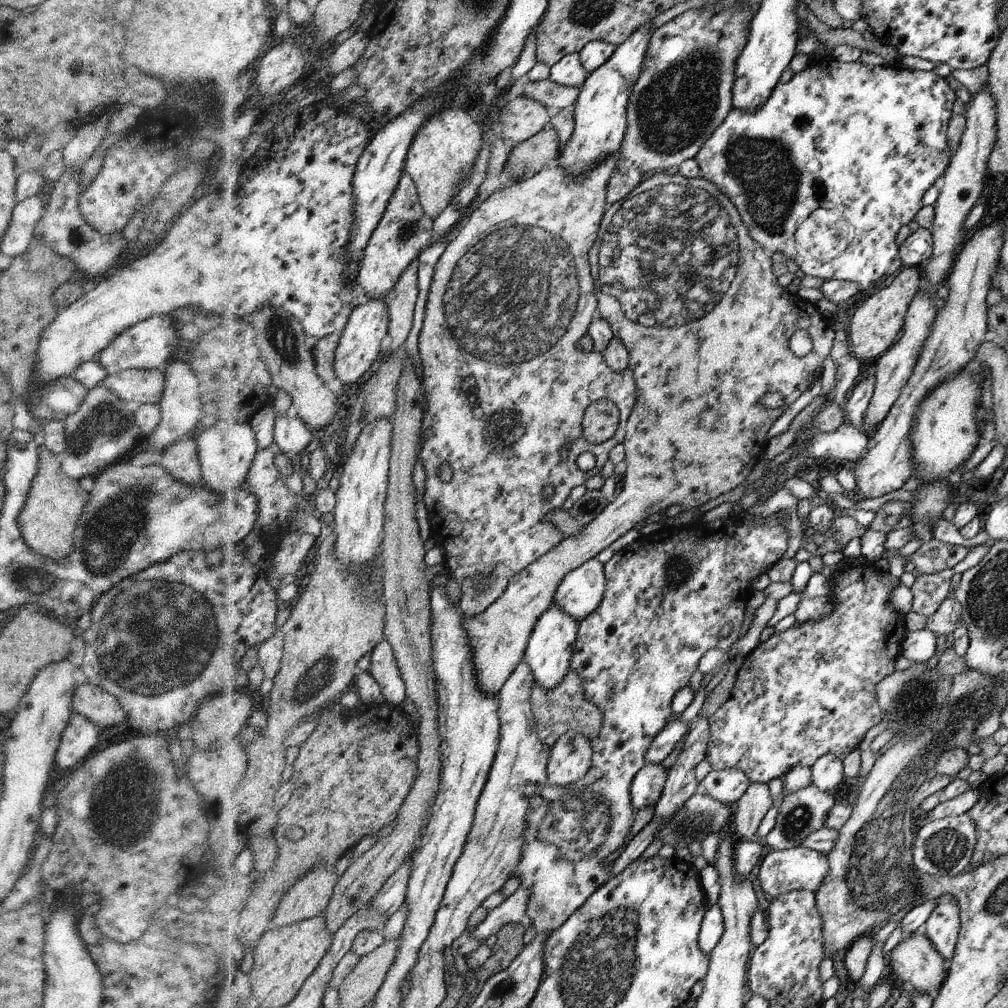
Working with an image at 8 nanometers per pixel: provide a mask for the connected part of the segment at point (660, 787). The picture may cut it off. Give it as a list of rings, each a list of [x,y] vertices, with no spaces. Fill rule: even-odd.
[[[646,763],[634,776],[630,786],[630,796],[632,796],[632,806],[636,810],[655,806],[662,796],[668,773],[669,769],[662,764]]]

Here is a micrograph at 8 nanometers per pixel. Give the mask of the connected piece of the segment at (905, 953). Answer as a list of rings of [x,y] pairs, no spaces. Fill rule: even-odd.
[[[921,929],[894,946],[888,966],[897,975],[898,984],[909,985],[920,994],[930,994],[930,990],[940,988],[947,978],[946,960]]]

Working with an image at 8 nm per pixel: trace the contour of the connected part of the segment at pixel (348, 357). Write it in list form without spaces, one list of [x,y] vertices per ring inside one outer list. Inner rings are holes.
[[[370,299],[367,304],[356,308],[340,340],[336,363],[332,368],[338,374],[342,384],[350,385],[358,382],[374,366],[374,362],[380,358],[384,338],[390,335],[390,328],[391,308],[388,308],[387,299]]]

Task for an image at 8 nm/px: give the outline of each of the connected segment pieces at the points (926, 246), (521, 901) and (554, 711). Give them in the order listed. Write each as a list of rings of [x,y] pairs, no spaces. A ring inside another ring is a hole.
[[[919,227],[899,246],[900,258],[906,267],[923,266],[933,253],[932,231]]]
[[[517,889],[504,902],[493,910],[489,910],[486,918],[472,929],[472,938],[486,940],[495,935],[505,924],[518,924],[526,916],[526,904],[530,898],[530,890]]]
[[[574,670],[568,672],[567,678],[554,690],[544,690],[544,688],[540,688],[538,684],[535,684],[531,700],[539,738],[549,748],[554,746],[560,736],[568,730],[582,732],[584,736],[590,737],[592,742],[602,730],[603,712],[600,712],[600,709],[596,708],[596,705],[587,699],[583,687],[583,677],[578,676]]]

